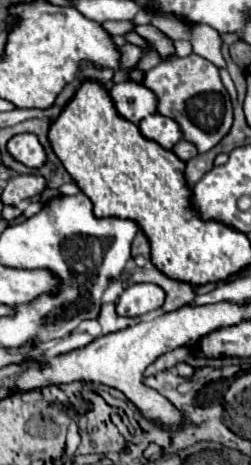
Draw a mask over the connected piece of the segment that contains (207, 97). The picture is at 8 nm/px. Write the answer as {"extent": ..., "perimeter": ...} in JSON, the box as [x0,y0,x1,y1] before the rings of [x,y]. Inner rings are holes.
{"extent":[142,54,232,152],"perimeter":[[[198,54],[186,58],[174,58],[154,66],[142,82],[158,96],[158,112],[176,120],[182,128],[184,140],[196,144],[198,152],[208,152],[216,146],[232,126],[232,104],[230,96],[220,80],[218,68]]]}

